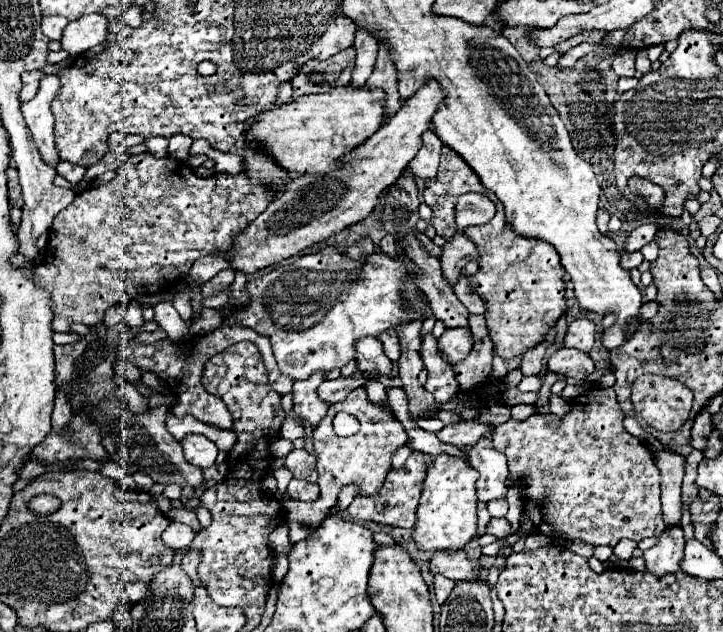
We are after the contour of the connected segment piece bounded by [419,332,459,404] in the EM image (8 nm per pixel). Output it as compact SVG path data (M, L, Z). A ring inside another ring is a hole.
M431 332L423 336L419 354L421 354L421 360L423 360L425 370L429 372L425 390L431 392L435 396L435 400L441 402L441 404L449 402L455 396L455 392L459 390L459 384L455 380L453 366L447 364L441 358L441 354L437 350L437 338Z

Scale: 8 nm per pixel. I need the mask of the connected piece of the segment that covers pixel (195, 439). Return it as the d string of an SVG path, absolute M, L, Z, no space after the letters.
M185 436L181 440L181 446L183 446L183 452L185 452L185 460L189 464L195 464L197 468L209 468L215 464L215 458L217 458L217 446L207 440L205 436Z

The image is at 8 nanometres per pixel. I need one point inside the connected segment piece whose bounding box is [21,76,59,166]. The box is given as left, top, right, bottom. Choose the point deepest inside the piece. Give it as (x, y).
(37, 112)

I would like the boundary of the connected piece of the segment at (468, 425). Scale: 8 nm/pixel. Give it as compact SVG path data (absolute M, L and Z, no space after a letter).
M463 420L457 424L445 426L441 432L437 432L437 438L441 442L449 442L449 444L457 444L457 446L471 446L487 430L489 430L487 424L481 424L477 420Z

